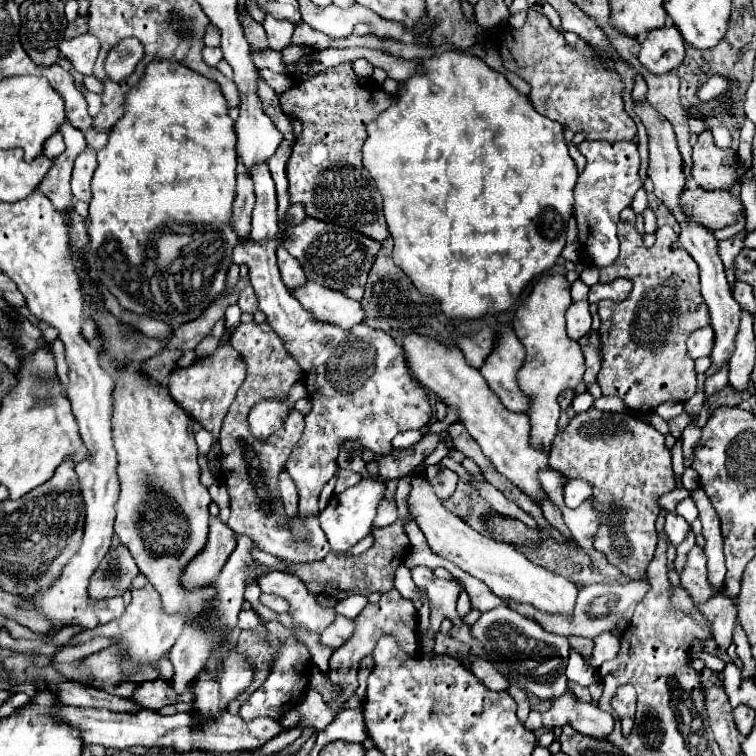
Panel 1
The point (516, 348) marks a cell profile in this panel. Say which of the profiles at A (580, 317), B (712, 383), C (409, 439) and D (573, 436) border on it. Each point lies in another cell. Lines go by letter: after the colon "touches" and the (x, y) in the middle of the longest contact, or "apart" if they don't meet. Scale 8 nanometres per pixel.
A: apart
B: apart
C: apart
D: apart

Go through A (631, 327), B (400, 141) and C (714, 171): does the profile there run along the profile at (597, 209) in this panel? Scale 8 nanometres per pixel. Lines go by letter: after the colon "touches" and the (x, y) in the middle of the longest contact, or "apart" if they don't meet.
A: touches (617, 238)
B: touches (574, 191)
C: apart

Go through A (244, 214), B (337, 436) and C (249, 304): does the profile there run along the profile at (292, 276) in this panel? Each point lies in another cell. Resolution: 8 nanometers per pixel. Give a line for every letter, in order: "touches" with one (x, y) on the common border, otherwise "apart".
A: apart
B: touches (279, 269)
C: apart

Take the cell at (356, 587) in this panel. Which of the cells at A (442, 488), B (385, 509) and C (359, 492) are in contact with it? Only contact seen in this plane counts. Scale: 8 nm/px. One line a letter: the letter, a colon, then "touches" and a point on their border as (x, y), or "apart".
A: apart
B: touches (385, 526)
C: touches (337, 553)

